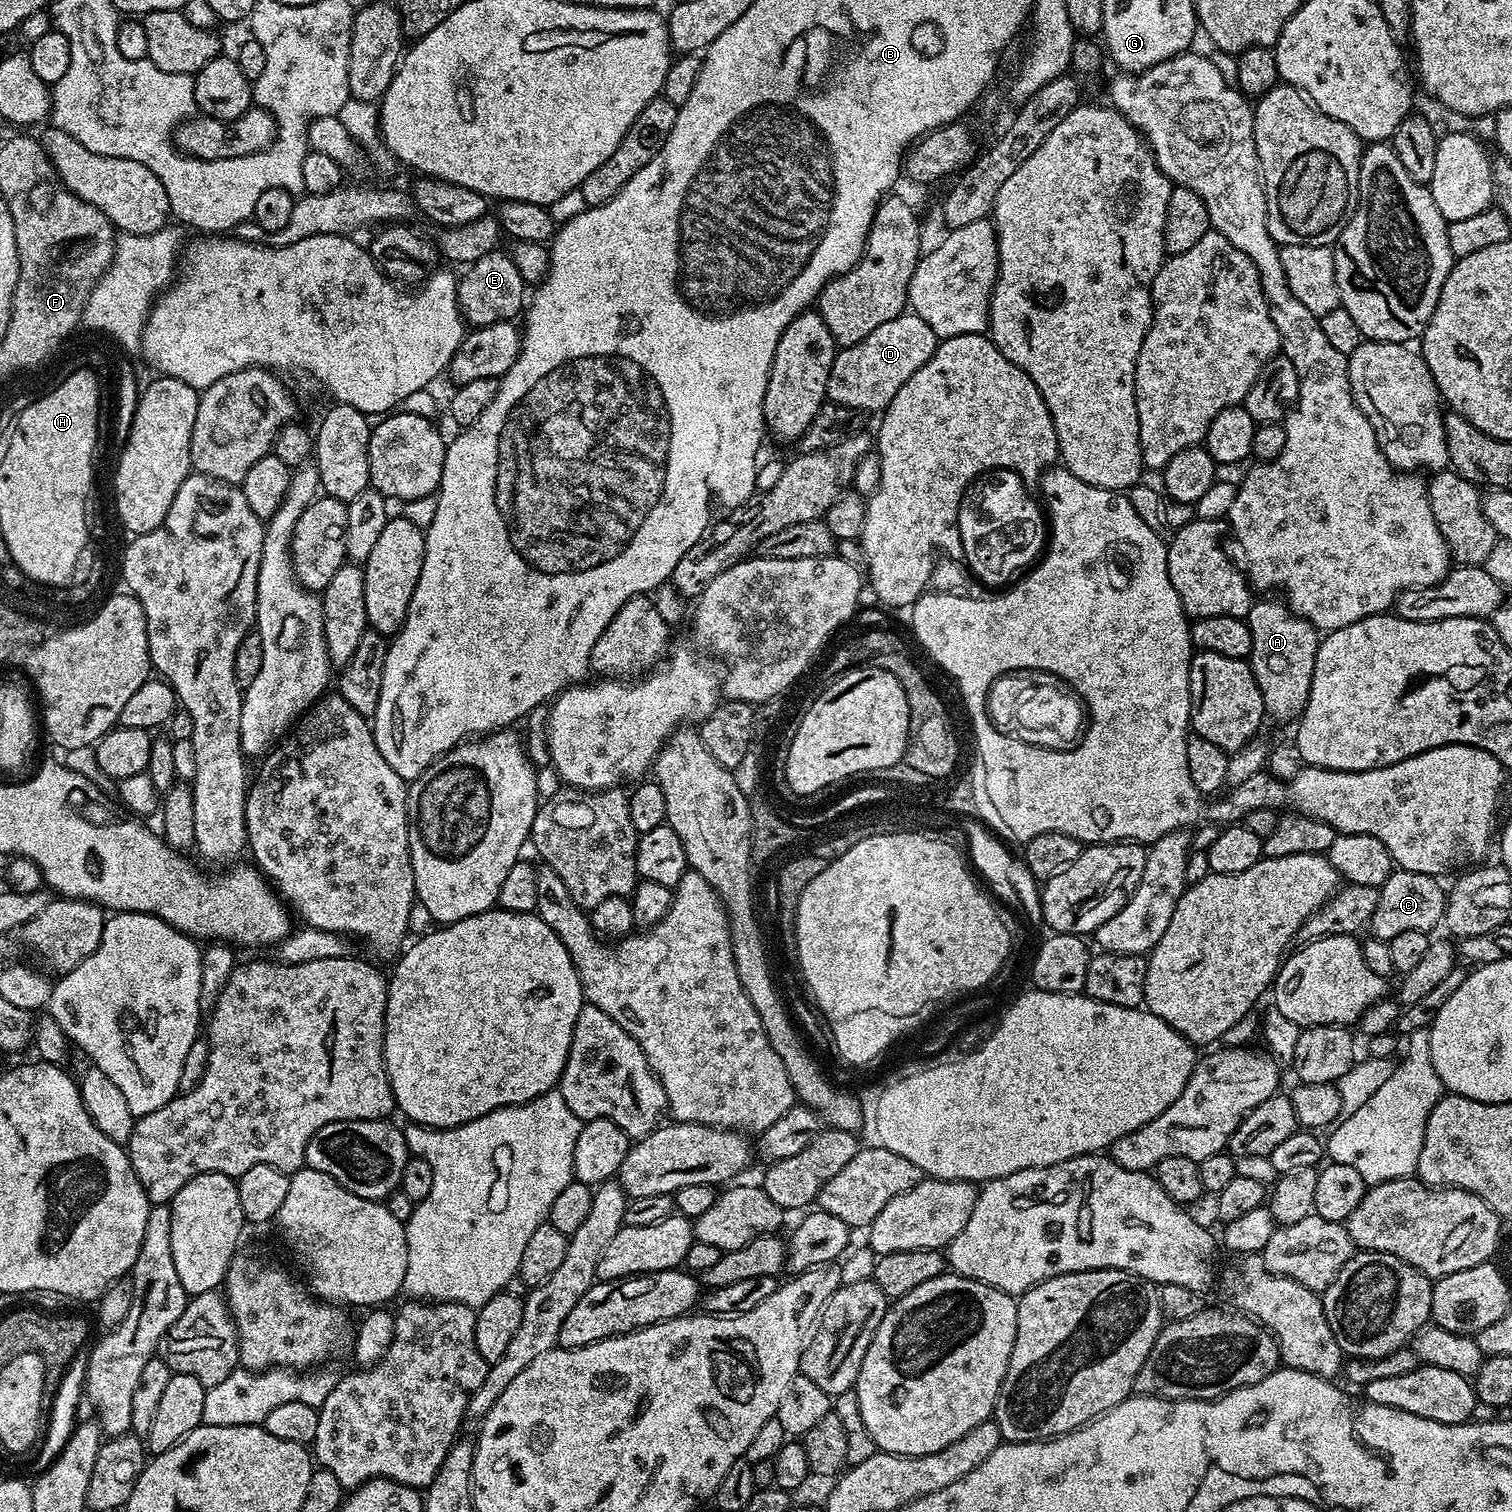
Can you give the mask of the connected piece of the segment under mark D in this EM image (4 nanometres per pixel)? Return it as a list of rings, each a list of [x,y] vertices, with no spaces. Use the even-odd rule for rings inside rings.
[[[901,314],[890,322],[882,322],[882,326],[866,334],[862,342],[837,351],[828,379],[827,399],[863,414],[879,413],[887,408],[894,394],[902,390],[910,374],[926,366],[937,343],[938,337],[934,330],[930,330],[930,326],[926,326],[926,322],[914,314]]]

